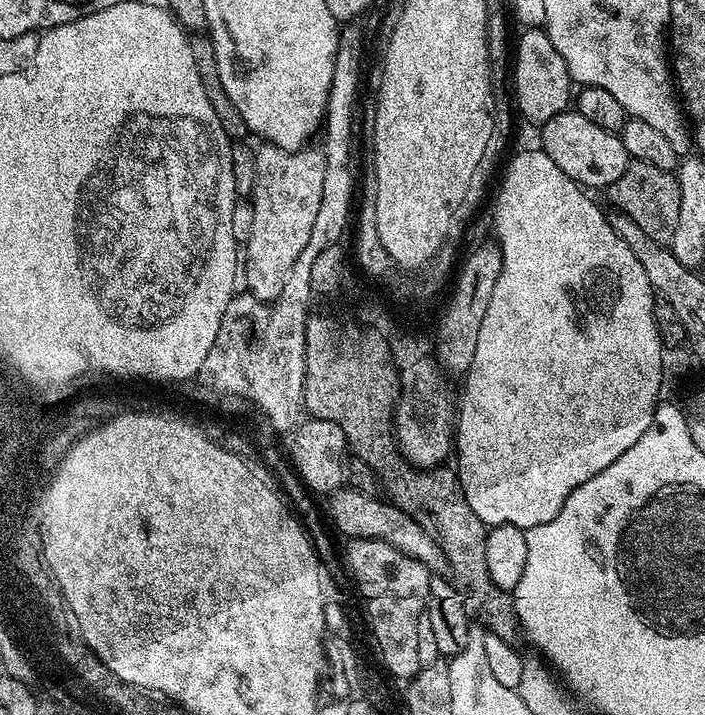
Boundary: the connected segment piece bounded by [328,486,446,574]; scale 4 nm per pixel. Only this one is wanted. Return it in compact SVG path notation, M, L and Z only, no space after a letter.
M349 486L341 487L331 493L328 512L332 515L332 524L344 535L344 538L378 539L396 547L402 554L422 562L433 573L445 571L444 554L436 542L420 528L418 523L403 513L398 506L389 503L387 499L377 496L367 496Z

